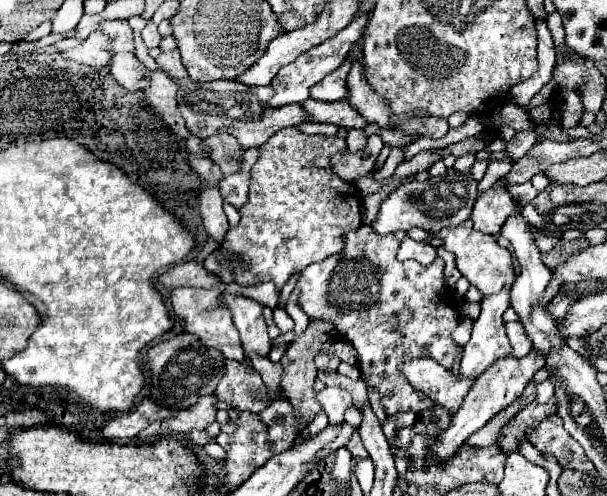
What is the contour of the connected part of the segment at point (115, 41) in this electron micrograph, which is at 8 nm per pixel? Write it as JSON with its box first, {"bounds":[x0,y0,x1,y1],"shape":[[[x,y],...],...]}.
{"bounds":[101,22,133,52],"shape":[[[103,22],[101,28],[105,34],[111,36],[111,44],[109,44],[109,52],[133,52],[133,34],[129,24],[123,22]]]}

